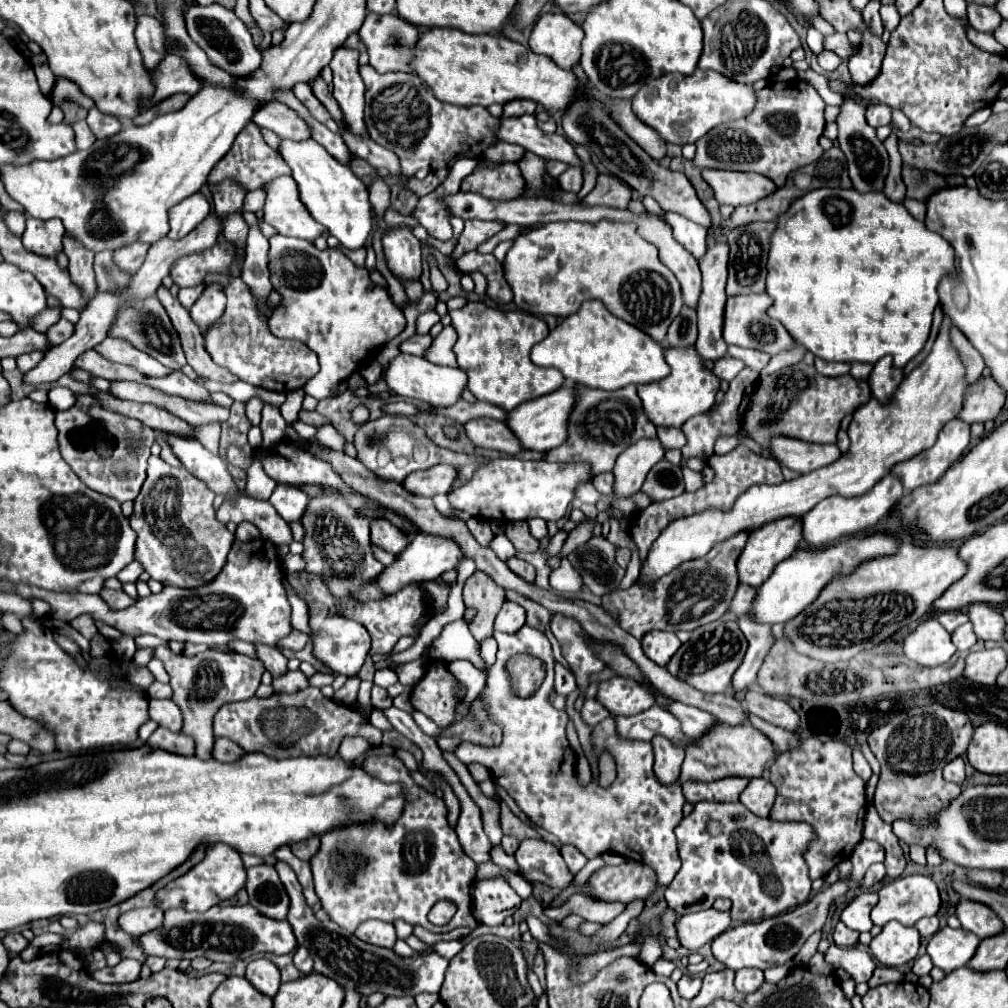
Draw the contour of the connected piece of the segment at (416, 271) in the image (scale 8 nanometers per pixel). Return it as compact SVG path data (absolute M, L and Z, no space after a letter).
M392 225L392 229L382 237L384 255L388 269L396 279L418 279L422 273L422 251L420 241L414 237L408 225Z

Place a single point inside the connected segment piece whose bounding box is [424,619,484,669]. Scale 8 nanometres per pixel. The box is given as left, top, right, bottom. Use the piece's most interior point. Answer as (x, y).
(456, 640)

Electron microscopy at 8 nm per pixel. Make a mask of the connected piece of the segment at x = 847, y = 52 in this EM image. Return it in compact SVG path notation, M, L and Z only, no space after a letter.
M834 33L830 37L824 37L824 49L834 51L842 59L850 59L854 53L858 53L860 45L850 43L850 39L846 37L846 33Z

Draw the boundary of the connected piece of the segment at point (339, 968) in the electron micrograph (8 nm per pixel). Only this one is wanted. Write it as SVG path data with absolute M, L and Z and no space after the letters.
M276 861L276 871L280 875L280 881L286 887L286 893L290 897L290 913L288 913L288 921L292 923L294 935L298 939L300 945L308 947L312 959L314 959L314 971L334 979L342 989L346 991L356 991L364 997L372 995L372 993L384 993L386 997L416 997L420 993L438 993L444 977L446 977L446 969L448 969L448 961L444 957L440 957L438 953L420 953L416 957L400 957L396 955L392 949L386 947L376 947L370 943L360 941L354 933L348 933L346 929L338 927L334 921L318 921L312 913L312 909L306 905L306 899L302 895L302 887L296 879L296 873L292 871L292 867L284 861Z

